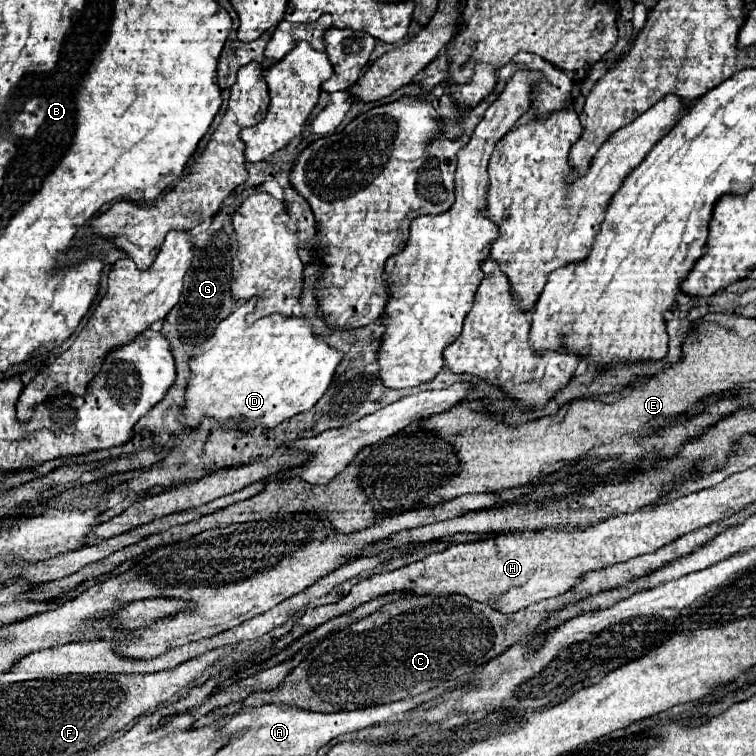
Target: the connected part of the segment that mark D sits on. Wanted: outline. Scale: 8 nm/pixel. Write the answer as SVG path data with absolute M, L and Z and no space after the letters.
M242 304L226 320L222 320L212 338L194 350L190 358L190 380L186 390L186 406L180 420L188 426L198 426L202 416L214 416L220 426L226 428L252 428L256 424L264 428L274 428L280 422L310 410L326 392L332 382L332 376L338 364L344 358L344 352L326 344L320 336L314 334L310 318L306 316L282 316L270 314L254 324L246 322L246 316L252 312L252 304Z

